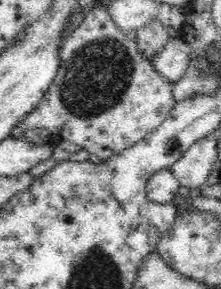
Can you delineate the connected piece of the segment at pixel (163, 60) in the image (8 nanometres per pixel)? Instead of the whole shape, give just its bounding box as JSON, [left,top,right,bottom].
[150,37,191,84]

